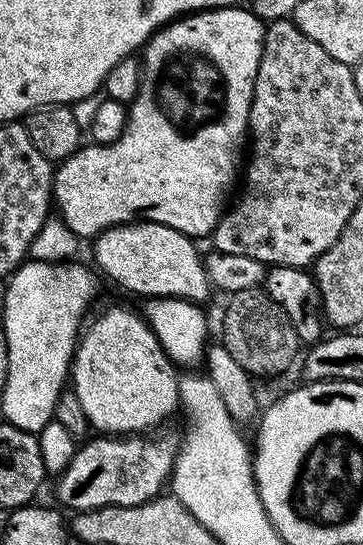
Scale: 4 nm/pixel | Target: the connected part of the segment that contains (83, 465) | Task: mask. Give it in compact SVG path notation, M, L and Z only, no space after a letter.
M160 433L97 435L84 442L74 452L71 463L67 463L59 475L60 504L66 510L69 508L69 511L86 513L99 507L135 507L139 503L147 503L153 497L162 496L173 474L179 441L169 433Z

